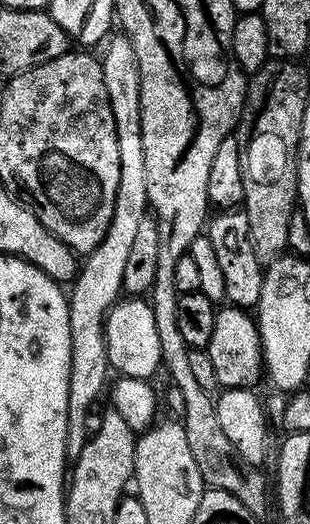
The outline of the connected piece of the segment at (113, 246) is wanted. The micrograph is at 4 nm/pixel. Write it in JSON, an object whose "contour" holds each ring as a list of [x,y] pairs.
{"contour":[[[116,33],[107,40],[102,54],[102,73],[106,81],[106,93],[110,97],[110,109],[114,109],[114,129],[118,133],[118,197],[114,197],[114,217],[110,217],[110,229],[106,229],[106,237],[93,249],[87,252],[85,261],[76,272],[76,278],[70,287],[68,308],[70,309],[70,385],[66,397],[66,453],[69,460],[76,460],[82,453],[82,445],[86,445],[90,432],[86,429],[86,413],[97,406],[96,398],[105,394],[109,386],[108,347],[104,344],[104,322],[108,312],[122,295],[122,272],[126,266],[126,257],[130,254],[138,224],[149,212],[146,197],[146,153],[142,153],[142,109],[140,108],[140,74],[138,59],[134,57],[134,49],[127,35]]]}

